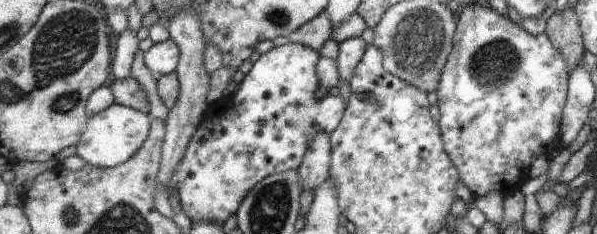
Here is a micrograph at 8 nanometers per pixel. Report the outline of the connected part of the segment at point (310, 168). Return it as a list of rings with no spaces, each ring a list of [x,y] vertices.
[[[326,131],[323,134],[316,134],[304,158],[304,166],[299,169],[301,184],[305,191],[310,188],[312,194],[315,194],[317,189],[331,178],[332,160],[331,134]]]

